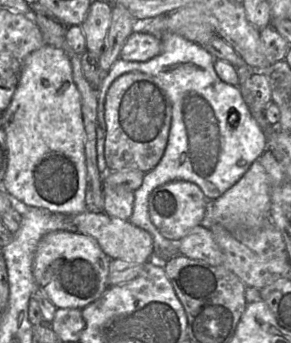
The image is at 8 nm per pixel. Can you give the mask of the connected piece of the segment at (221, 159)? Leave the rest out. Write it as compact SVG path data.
M175 33L156 35L161 41L161 52L156 57L145 62L132 62L118 59L102 81L98 92L97 122L99 128L105 130L105 99L112 83L121 75L132 71L144 73L157 80L164 89L172 104L172 118L165 151L158 164L144 174L141 186L134 191L134 205L129 222L147 231L153 240L152 257L156 261L165 262L179 254L178 244L163 237L153 225L149 211L148 198L150 193L165 183L182 180L196 184L209 201L224 194L246 173L251 164L267 150L267 135L253 118L245 103L238 86L223 82L214 69L215 58L201 45L191 42Z

